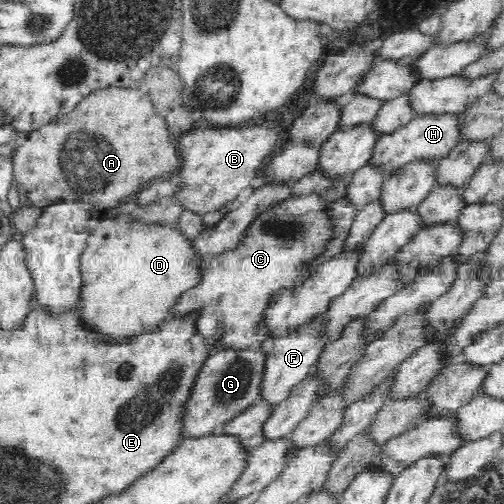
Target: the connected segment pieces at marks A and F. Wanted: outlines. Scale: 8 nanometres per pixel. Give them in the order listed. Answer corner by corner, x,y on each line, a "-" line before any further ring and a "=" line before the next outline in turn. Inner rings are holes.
110,86
92,90
66,116
21,139
12,162
22,205
44,208
48,202
71,200
88,207
96,202
112,208
137,195
155,178
179,172
182,157
164,114
154,108
145,88
=
324,313
314,316
310,322
304,322
302,326
291,329
285,337
277,338
273,345
273,350
267,353
266,370
264,370
264,384
262,384
262,399
274,403
274,406
288,398
290,391
301,380
313,373
314,366
320,362
320,354
331,341
329,328

